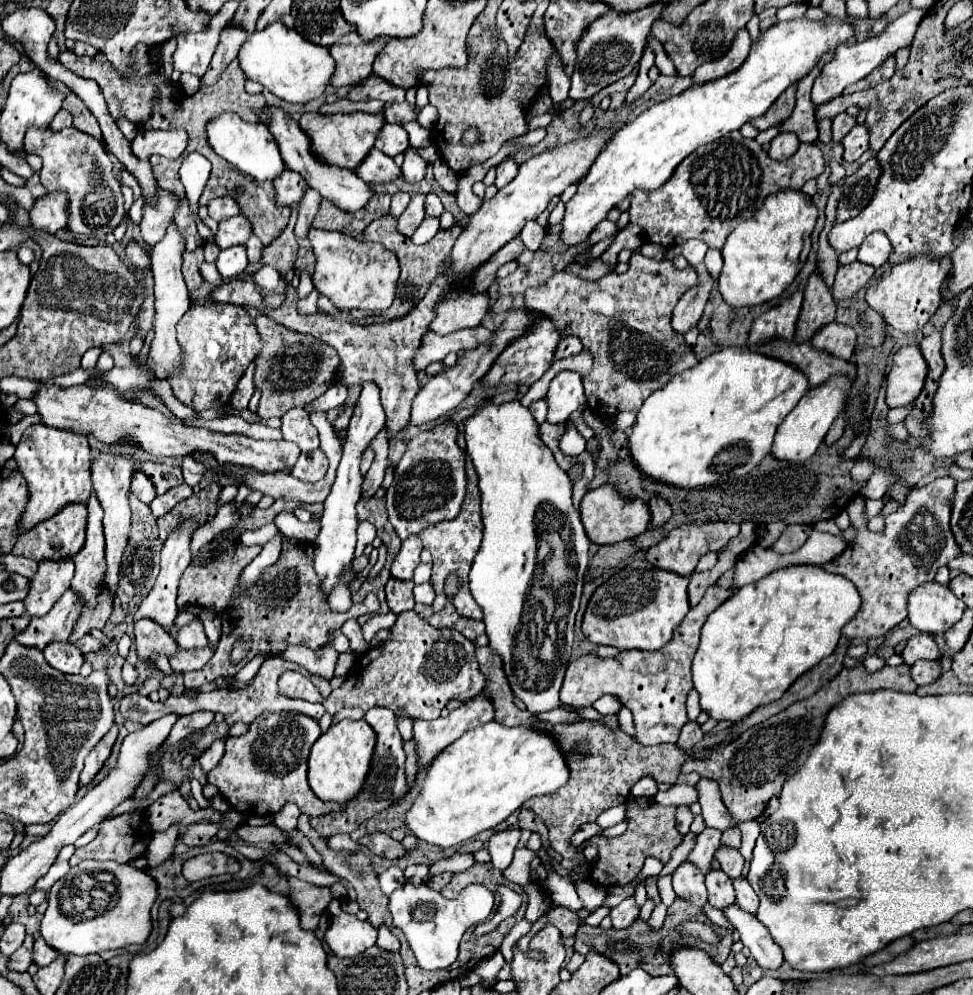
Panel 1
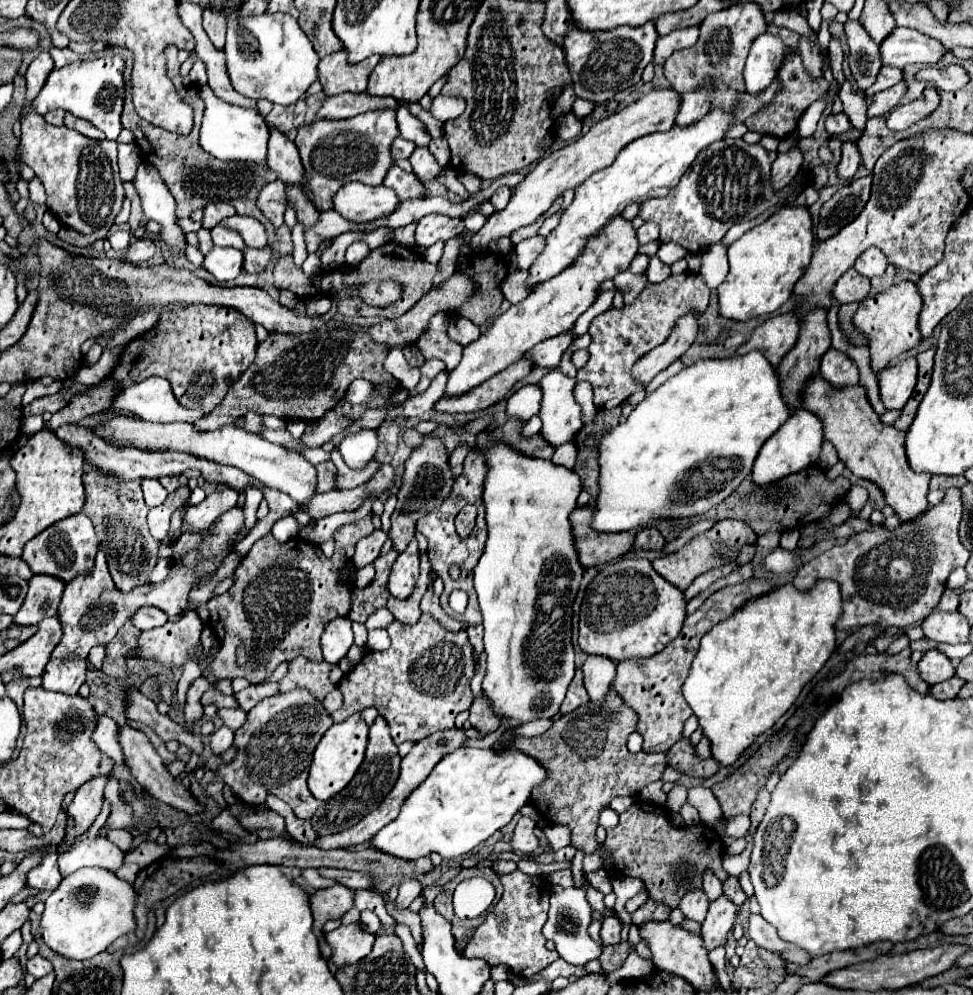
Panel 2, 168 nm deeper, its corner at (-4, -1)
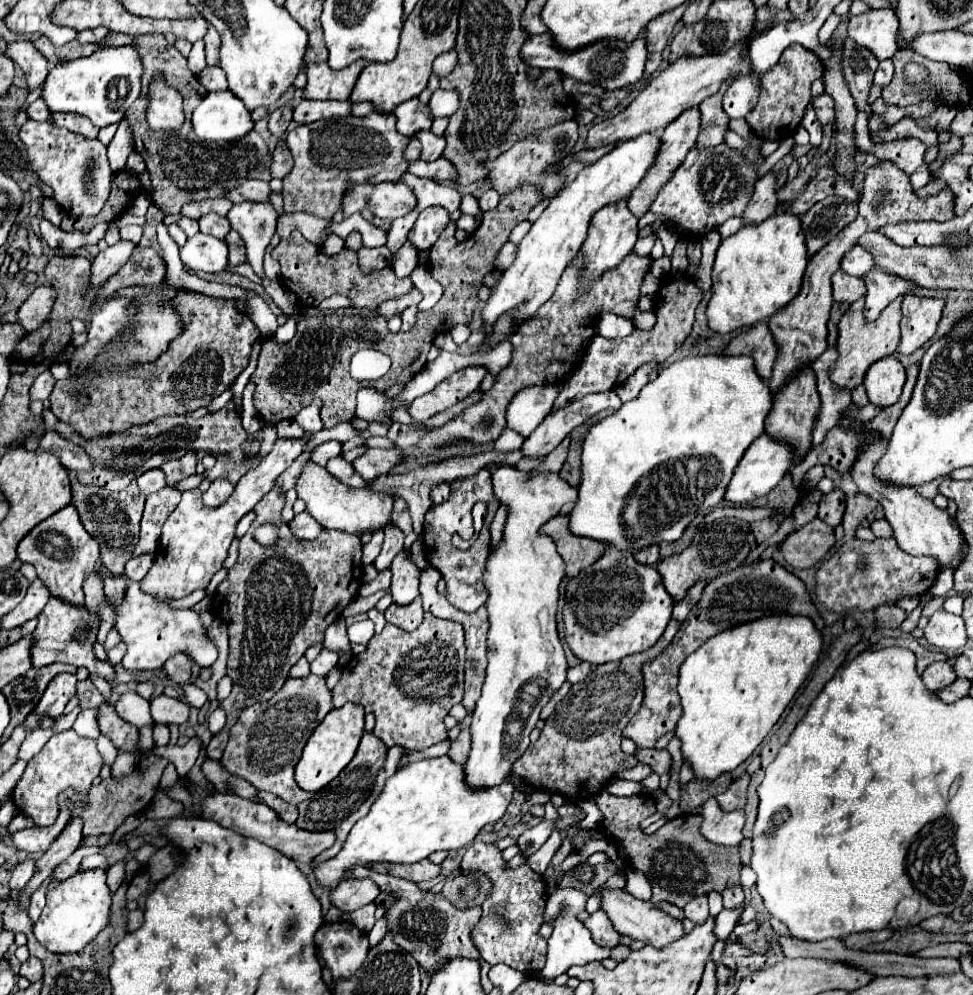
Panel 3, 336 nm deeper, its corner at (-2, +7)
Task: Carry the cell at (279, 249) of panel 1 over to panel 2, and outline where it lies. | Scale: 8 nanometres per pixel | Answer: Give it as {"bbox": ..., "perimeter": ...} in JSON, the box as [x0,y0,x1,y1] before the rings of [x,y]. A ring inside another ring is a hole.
{"bbox":[243,247,273,273],"perimeter":[[[263,247],[263,249],[245,249],[243,251],[243,269],[247,273],[261,273],[265,271],[265,267],[273,261],[273,249],[271,247]]]}

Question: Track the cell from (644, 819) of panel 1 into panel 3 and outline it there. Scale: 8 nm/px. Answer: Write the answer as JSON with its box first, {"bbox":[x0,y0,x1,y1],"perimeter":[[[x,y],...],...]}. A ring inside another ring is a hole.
{"bbox":[595,789,739,909],"perimeter":[[[603,789],[599,791],[599,795],[595,795],[595,801],[603,813],[601,829],[605,837],[625,847],[629,863],[651,877],[649,881],[653,881],[651,885],[655,887],[655,893],[651,897],[653,903],[665,901],[683,909],[693,897],[707,895],[711,891],[723,893],[727,887],[739,885],[739,847],[717,847],[713,843],[707,843],[707,839],[699,831],[703,821],[701,815],[679,815],[667,821],[655,835],[645,835],[639,829],[639,823],[655,813],[655,801],[651,795],[639,793],[631,797],[615,797]]]}

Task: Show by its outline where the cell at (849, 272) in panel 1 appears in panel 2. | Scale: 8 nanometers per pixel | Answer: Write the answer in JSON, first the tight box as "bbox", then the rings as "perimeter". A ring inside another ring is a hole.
{"bbox":[833,269,871,303],"perimeter":[[[849,269],[833,287],[833,295],[839,303],[851,303],[851,301],[863,301],[871,289],[871,283],[867,277],[859,275],[855,269]]]}

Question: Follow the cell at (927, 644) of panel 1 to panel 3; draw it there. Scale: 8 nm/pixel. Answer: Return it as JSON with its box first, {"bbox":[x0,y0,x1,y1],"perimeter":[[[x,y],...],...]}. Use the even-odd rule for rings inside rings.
{"bbox":[923,661,957,693],"perimeter":[[[939,661],[939,663],[933,663],[925,669],[923,673],[923,683],[927,685],[929,691],[937,693],[941,691],[943,687],[949,687],[953,681],[957,679],[953,667],[947,663],[947,661]]]}

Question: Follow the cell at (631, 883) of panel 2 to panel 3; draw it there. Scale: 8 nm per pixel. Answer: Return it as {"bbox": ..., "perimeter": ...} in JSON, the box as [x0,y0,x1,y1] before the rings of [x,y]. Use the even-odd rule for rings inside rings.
{"bbox":[543,887,609,979],"perimeter":[[[557,887],[553,891],[553,895],[547,899],[547,907],[545,907],[545,921],[553,923],[553,933],[547,941],[547,963],[543,967],[543,975],[549,979],[555,979],[559,975],[563,975],[569,967],[573,965],[585,965],[591,961],[603,961],[605,957],[609,957],[609,949],[599,947],[593,939],[591,933],[583,927],[583,923],[577,921],[577,913],[585,911],[585,901],[587,895],[581,893],[579,889],[561,889]]]}

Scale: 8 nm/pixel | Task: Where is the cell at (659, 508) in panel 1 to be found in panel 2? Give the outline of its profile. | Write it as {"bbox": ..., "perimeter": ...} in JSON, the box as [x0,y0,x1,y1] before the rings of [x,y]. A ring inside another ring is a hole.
{"bbox":[633,527,665,551],"perimeter":[[[645,527],[643,531],[639,531],[637,533],[637,539],[635,539],[635,545],[633,545],[633,549],[635,551],[661,551],[661,547],[663,547],[663,543],[665,543],[665,539],[663,539],[663,535],[659,533],[659,529],[657,527]]]}

